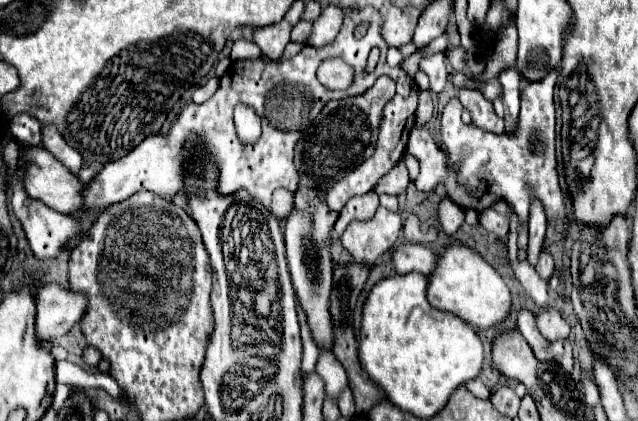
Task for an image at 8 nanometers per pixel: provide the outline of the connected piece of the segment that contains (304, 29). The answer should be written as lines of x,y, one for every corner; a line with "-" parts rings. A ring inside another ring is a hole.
300,20
292,30
292,42
300,44
300,46
306,46
310,34
312,34
312,24
306,22
306,20

